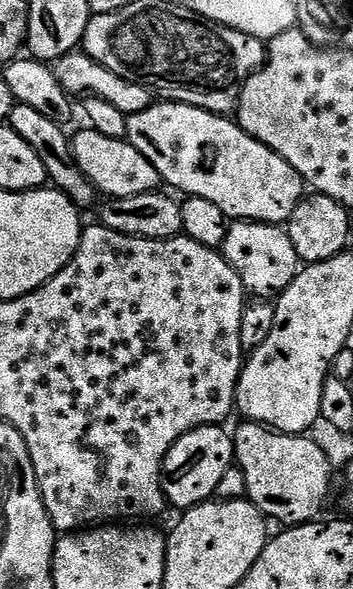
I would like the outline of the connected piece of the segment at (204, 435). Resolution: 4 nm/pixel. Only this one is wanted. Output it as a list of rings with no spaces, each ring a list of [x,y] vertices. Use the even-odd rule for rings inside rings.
[[[201,425],[198,429],[192,429],[185,433],[171,447],[167,459],[163,463],[161,472],[161,486],[165,492],[165,500],[170,506],[173,505],[177,511],[194,509],[197,505],[204,505],[216,494],[219,487],[219,479],[223,479],[224,473],[234,468],[235,458],[233,456],[233,439],[228,432],[224,433],[221,425]]]

